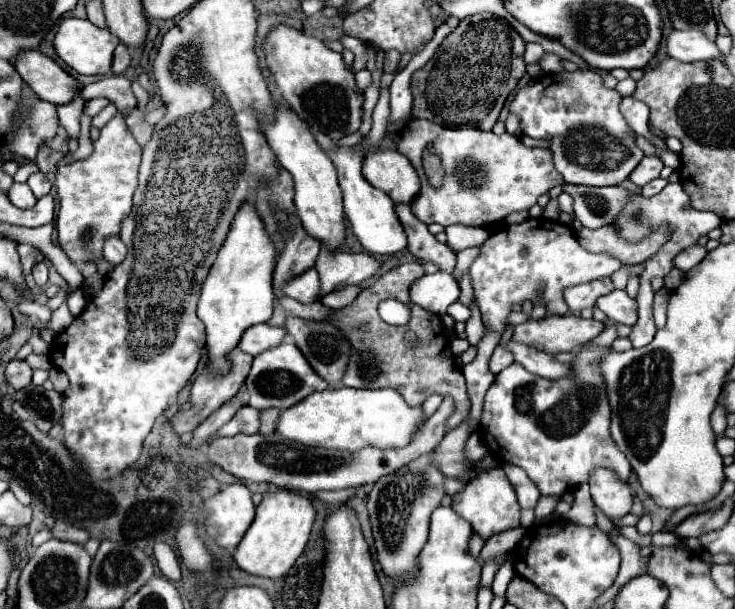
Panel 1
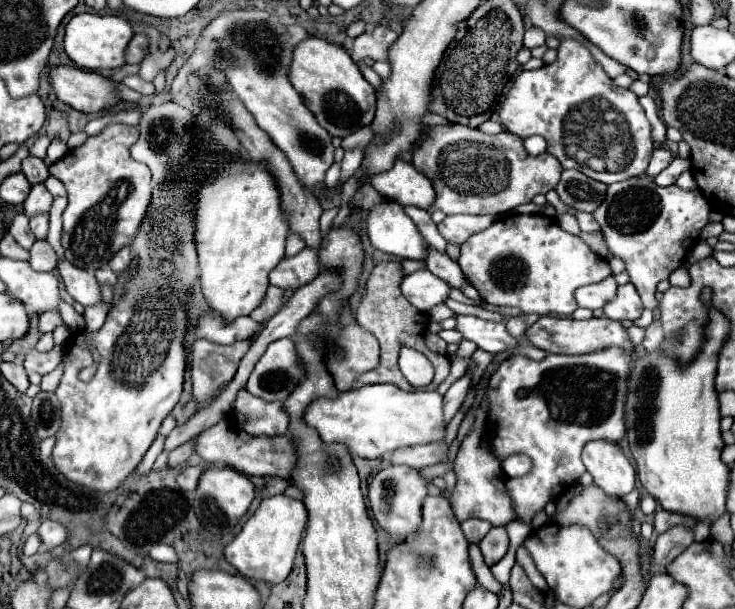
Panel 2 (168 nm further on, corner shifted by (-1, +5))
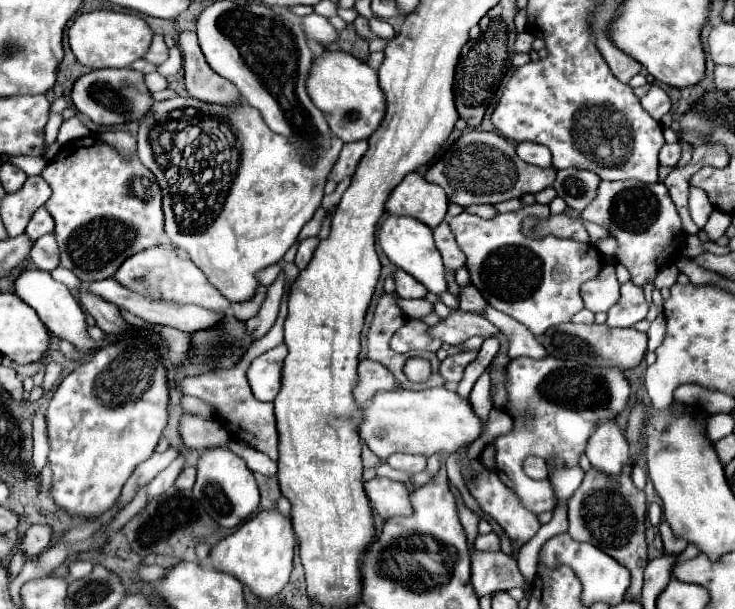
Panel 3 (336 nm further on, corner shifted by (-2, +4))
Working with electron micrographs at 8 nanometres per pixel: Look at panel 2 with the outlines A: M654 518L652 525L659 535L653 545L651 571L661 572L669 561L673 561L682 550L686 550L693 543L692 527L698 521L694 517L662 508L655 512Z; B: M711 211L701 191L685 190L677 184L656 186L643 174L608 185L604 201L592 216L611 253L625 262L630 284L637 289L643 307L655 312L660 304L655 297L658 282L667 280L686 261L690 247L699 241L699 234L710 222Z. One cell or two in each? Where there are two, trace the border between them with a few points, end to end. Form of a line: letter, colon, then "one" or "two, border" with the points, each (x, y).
A: two, border (691, 527), (682, 523), (672, 525), (659, 534)
B: one

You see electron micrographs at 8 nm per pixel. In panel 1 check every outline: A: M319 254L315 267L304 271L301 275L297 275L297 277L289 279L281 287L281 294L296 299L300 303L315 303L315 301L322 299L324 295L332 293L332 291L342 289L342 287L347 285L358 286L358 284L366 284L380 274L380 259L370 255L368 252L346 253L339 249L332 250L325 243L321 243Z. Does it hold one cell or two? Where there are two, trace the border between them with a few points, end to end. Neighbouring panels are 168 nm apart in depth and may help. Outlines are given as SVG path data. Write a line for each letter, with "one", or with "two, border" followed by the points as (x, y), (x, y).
A: two, border (315, 267), (319, 278), (320, 290), (318, 296), (320, 298)

